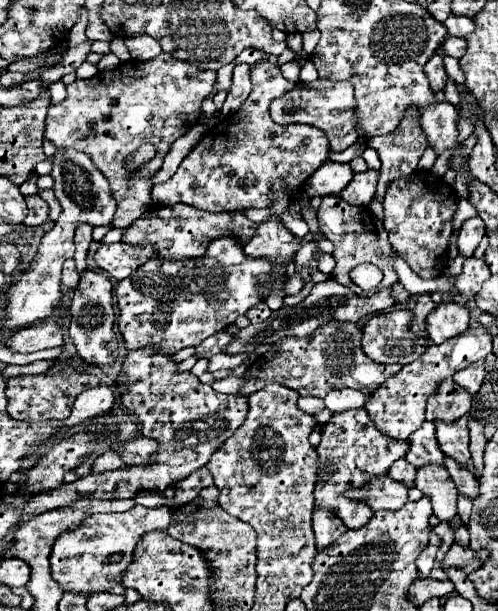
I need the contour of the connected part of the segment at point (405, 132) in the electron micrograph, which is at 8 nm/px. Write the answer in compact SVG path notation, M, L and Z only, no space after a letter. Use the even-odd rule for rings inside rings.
M406 116L396 132L378 136L376 140L370 140L368 146L376 148L382 160L382 174L378 180L378 190L374 194L374 200L382 202L390 182L406 178L416 170L418 158L428 148L428 140L424 132L416 128L416 116Z

